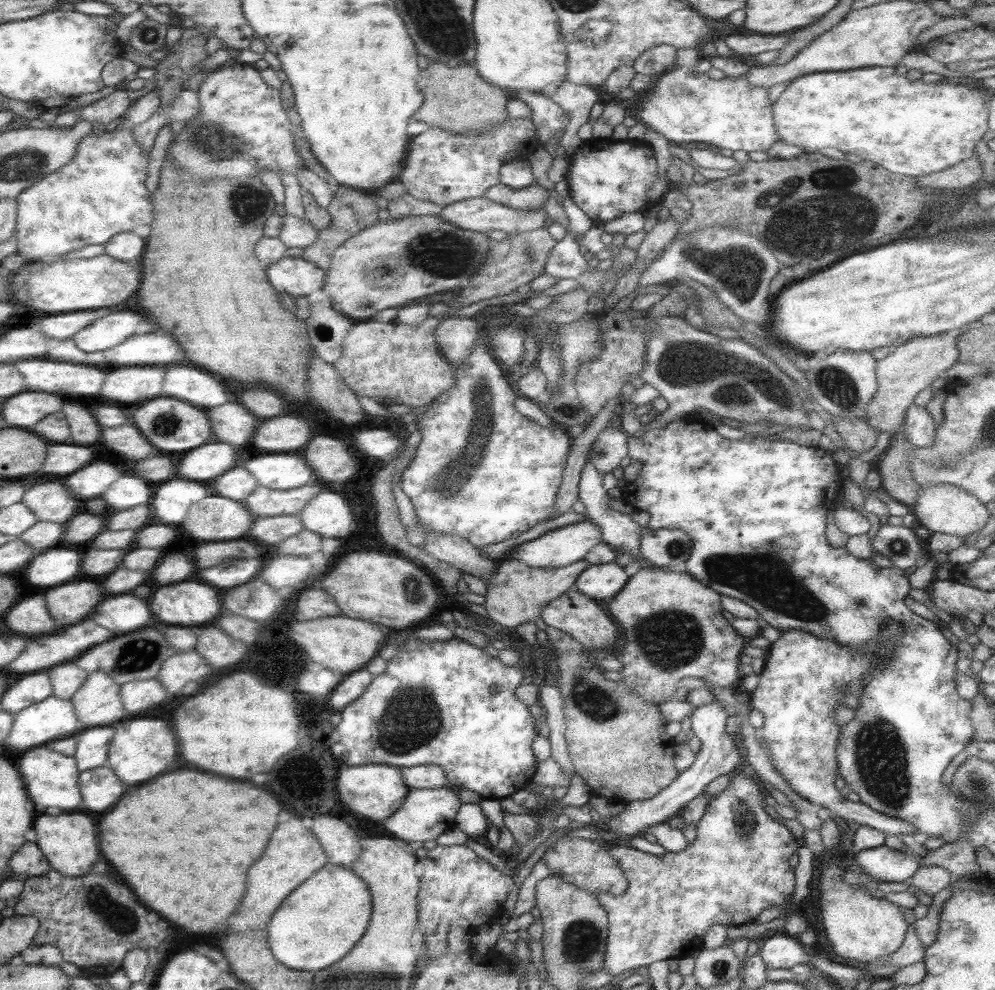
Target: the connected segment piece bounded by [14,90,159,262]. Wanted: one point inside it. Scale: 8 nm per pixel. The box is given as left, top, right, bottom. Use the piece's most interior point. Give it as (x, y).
(100, 192)

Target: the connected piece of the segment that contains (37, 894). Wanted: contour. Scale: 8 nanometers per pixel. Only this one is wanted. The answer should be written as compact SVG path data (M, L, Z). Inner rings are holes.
M49 870L37 877L27 877L23 882L23 891L16 898L17 903L13 906L14 915L37 919L38 926L32 945L48 945L58 949L63 966L71 970L81 966L93 966L99 974L103 968L106 968L107 974L113 974L120 969L123 957L129 950L156 948L163 940L163 934L145 920L147 910L135 902L131 890L127 890L121 884L109 882L99 874L68 878L55 870Z

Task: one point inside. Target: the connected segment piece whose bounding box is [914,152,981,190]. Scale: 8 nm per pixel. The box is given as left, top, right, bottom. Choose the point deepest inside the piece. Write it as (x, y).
(964, 173)

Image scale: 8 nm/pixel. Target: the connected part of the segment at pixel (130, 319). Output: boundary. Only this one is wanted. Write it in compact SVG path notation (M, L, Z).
M129 310L113 312L105 318L97 318L93 324L77 330L71 340L83 352L97 352L105 348L113 348L121 341L133 335L137 324L141 324L141 316Z

